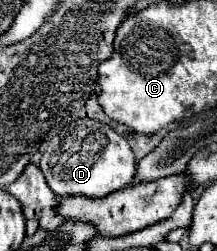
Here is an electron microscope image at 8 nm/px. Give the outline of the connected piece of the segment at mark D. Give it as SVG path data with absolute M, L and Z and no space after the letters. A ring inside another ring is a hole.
M76 119L62 127L48 143L38 167L44 173L50 189L58 197L70 195L88 195L88 197L106 197L126 185L134 177L134 151L130 143L118 135L110 125L96 119ZM102 143L102 147L96 147Z

